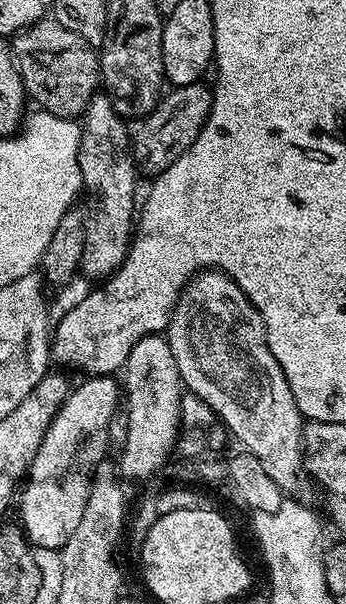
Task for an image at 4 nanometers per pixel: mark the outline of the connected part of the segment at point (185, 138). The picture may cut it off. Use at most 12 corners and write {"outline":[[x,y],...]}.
{"outline":[[205,82],[174,87],[132,127],[139,172],[159,175],[200,137]]}

